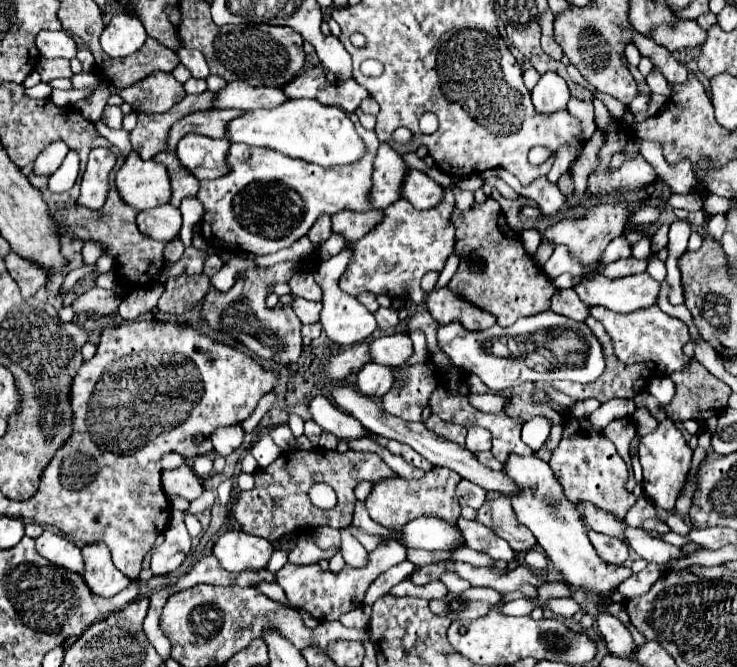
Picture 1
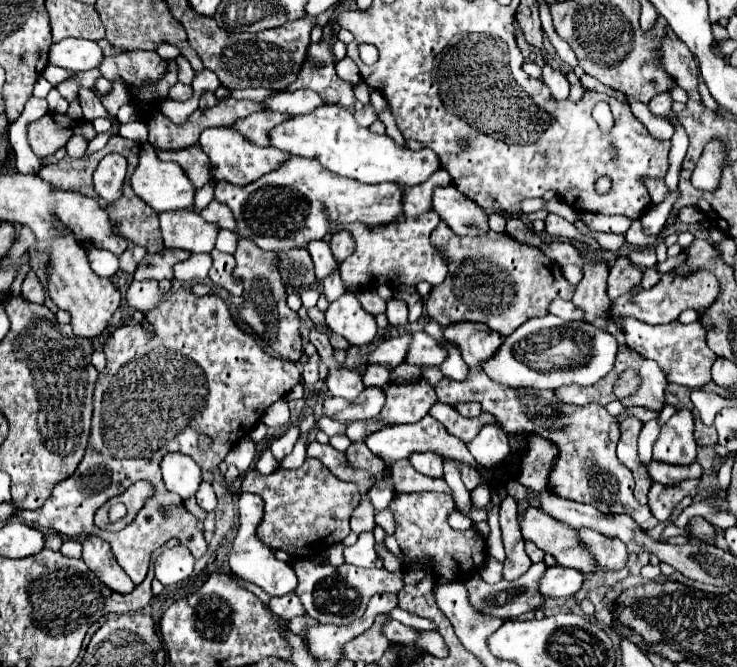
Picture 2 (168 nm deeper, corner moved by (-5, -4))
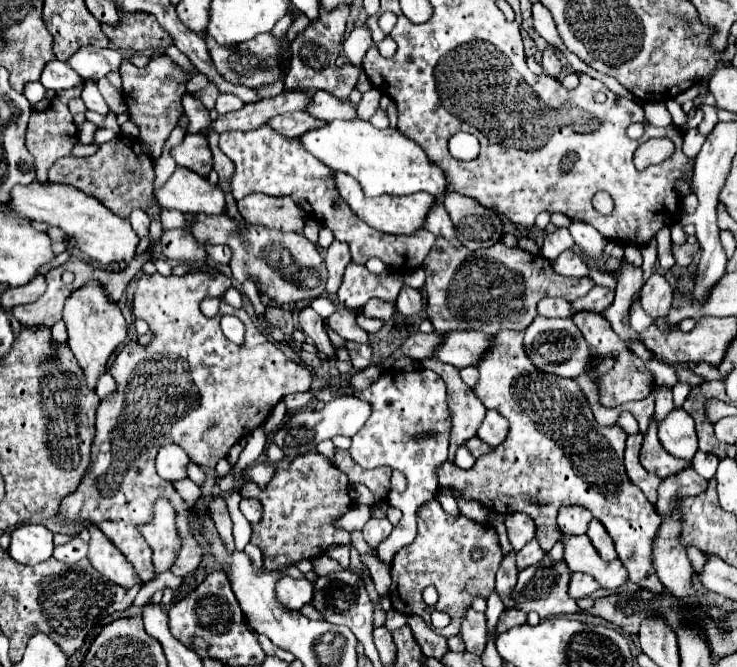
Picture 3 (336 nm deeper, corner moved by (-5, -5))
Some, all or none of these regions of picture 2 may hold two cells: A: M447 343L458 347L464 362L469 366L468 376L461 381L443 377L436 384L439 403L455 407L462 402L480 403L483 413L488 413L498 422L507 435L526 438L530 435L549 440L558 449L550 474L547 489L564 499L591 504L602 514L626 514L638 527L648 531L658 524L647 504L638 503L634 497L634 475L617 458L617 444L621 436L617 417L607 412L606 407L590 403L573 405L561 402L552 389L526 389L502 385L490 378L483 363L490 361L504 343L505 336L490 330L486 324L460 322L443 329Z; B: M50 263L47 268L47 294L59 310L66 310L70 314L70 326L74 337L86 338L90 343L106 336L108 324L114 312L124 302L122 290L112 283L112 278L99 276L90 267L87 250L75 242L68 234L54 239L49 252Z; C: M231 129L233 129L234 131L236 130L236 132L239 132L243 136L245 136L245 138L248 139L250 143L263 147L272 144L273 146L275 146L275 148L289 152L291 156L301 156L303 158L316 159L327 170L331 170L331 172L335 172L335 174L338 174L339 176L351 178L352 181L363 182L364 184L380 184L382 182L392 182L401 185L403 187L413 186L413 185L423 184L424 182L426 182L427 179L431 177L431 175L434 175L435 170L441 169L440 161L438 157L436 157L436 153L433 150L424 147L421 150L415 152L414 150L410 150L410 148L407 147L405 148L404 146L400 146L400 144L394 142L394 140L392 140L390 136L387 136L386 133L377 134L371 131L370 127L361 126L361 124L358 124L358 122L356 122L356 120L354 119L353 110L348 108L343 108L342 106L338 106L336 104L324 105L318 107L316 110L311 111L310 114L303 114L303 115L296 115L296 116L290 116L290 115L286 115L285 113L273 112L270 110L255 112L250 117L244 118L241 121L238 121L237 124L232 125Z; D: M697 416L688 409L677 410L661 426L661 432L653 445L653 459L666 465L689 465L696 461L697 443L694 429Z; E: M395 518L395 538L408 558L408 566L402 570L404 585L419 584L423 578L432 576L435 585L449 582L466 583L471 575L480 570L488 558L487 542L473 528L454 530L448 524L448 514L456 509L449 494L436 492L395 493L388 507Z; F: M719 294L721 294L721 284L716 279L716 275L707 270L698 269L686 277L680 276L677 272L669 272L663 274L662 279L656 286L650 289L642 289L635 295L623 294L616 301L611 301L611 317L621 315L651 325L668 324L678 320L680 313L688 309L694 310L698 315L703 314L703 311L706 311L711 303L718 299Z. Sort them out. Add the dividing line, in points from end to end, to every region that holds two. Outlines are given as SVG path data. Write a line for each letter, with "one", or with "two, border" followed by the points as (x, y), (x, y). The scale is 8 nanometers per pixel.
A: one
B: one
C: two, border (293, 117), (283, 120), (269, 132), (269, 141), (271, 143)
D: one
E: one
F: one

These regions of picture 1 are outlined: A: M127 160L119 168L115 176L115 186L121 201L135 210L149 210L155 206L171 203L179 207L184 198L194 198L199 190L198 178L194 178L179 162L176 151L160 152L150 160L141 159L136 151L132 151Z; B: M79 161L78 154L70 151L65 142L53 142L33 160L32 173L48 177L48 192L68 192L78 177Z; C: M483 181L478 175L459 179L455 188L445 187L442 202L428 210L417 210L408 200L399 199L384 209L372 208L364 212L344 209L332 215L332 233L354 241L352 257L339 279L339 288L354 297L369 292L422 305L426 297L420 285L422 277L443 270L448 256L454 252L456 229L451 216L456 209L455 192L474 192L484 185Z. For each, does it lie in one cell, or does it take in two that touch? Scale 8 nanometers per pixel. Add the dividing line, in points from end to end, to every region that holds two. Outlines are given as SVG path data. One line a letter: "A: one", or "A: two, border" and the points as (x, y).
A: two, border (151, 159), (162, 163), (166, 169), (169, 180), (169, 202)
B: two, border (69, 150), (58, 168), (47, 176)
C: two, border (384, 209), (381, 220), (354, 241)

